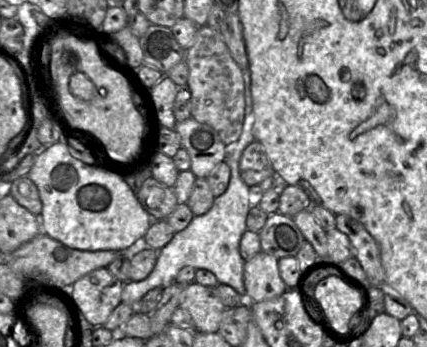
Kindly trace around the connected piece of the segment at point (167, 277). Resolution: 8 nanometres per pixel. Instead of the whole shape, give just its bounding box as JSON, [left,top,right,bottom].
[121,67,255,305]

